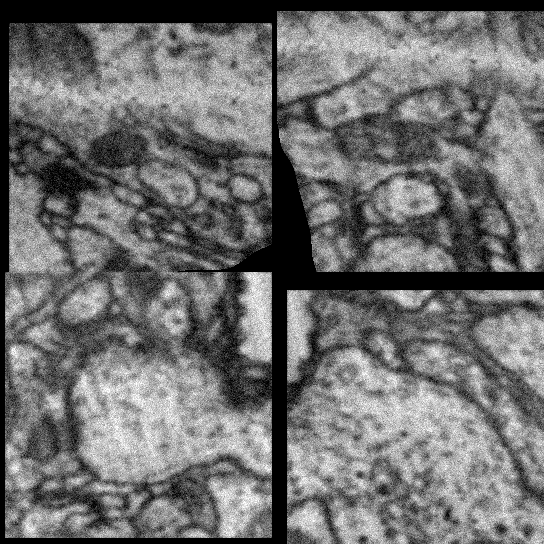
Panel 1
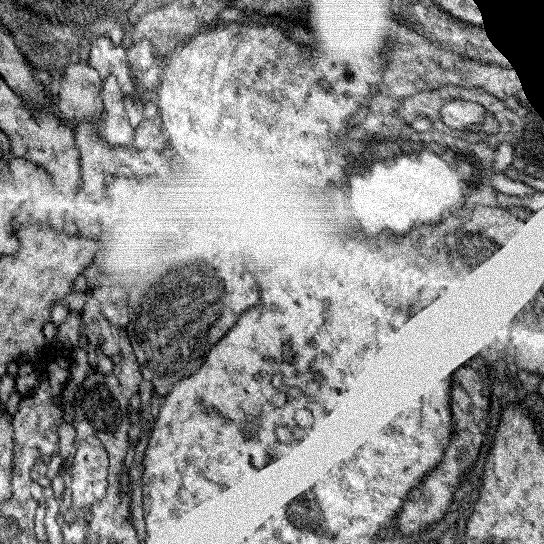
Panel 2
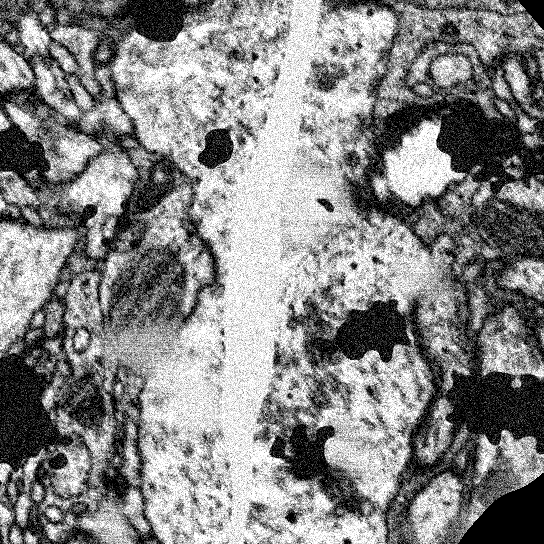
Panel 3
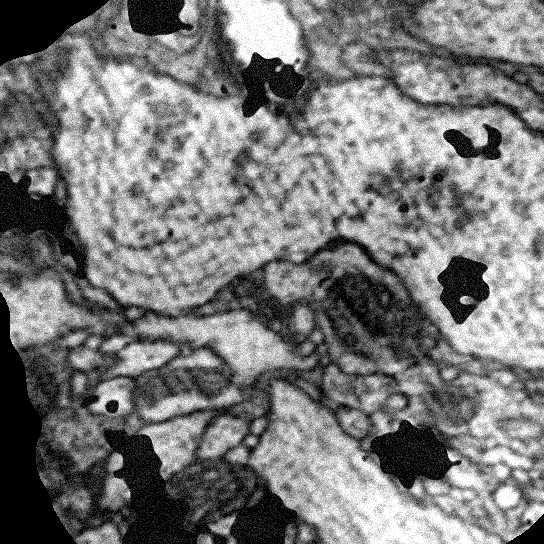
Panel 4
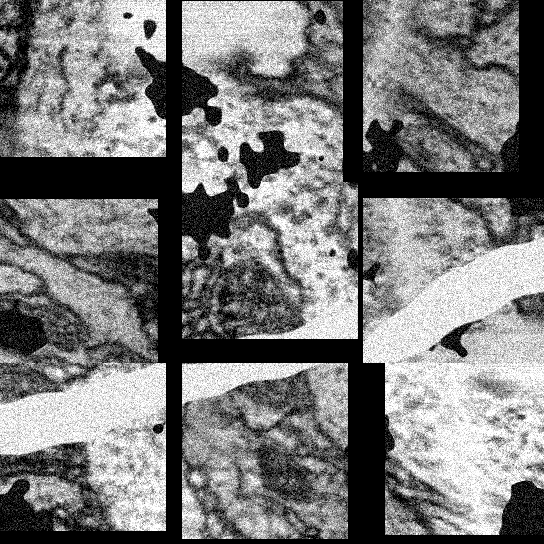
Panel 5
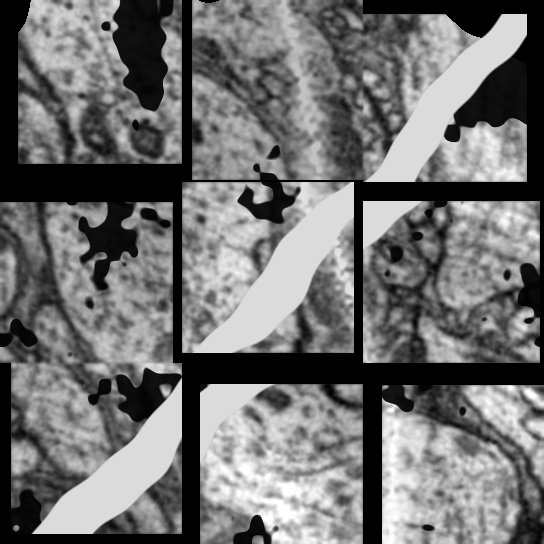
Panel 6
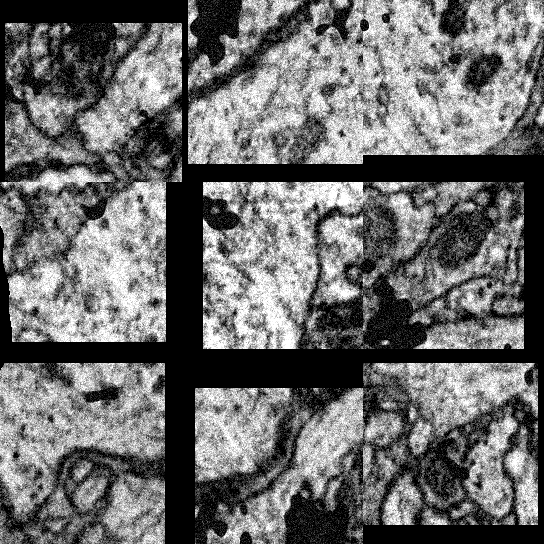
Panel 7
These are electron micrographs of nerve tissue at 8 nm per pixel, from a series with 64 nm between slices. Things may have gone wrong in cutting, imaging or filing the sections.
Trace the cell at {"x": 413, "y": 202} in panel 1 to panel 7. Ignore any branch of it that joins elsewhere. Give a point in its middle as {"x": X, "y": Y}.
{"x": 488, "y": 483}

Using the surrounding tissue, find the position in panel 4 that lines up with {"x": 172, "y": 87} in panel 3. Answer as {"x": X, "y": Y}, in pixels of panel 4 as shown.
{"x": 165, "y": 266}

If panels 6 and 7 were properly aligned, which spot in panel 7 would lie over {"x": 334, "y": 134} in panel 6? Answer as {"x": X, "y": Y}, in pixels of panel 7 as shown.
{"x": 483, "y": 218}

